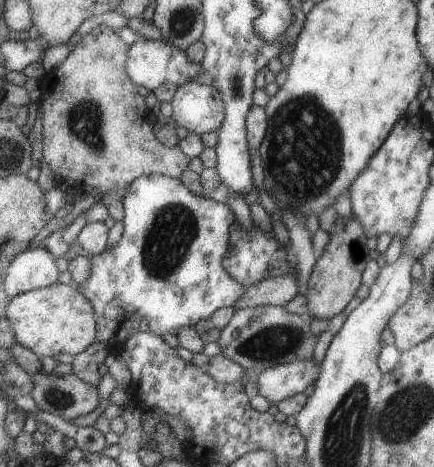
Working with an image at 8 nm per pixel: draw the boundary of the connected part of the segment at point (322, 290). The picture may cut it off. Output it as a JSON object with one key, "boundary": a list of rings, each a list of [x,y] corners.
{"boundary":[[[354,214],[349,217],[339,216],[335,220],[329,237],[330,241],[310,274],[305,295],[311,318],[328,318],[330,320],[342,312],[357,294],[357,290],[362,284],[362,272],[371,257],[368,245],[366,245],[368,236],[365,233],[365,228]]]}

